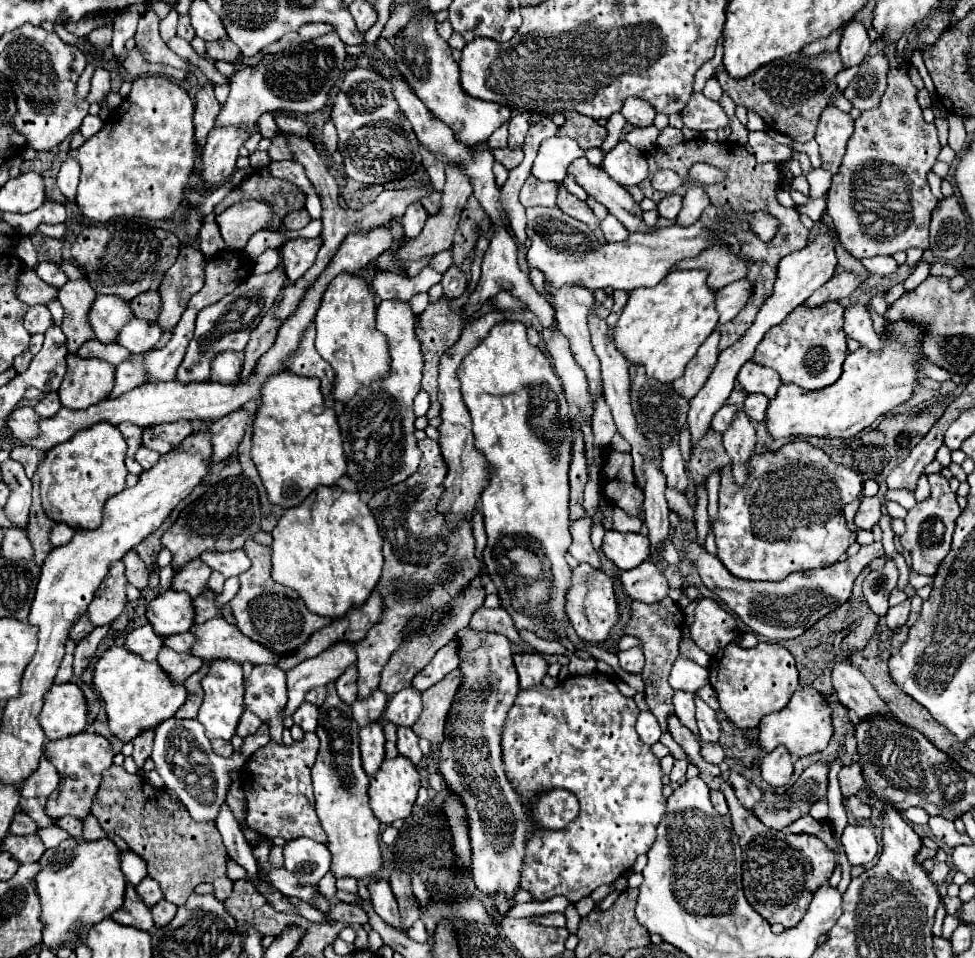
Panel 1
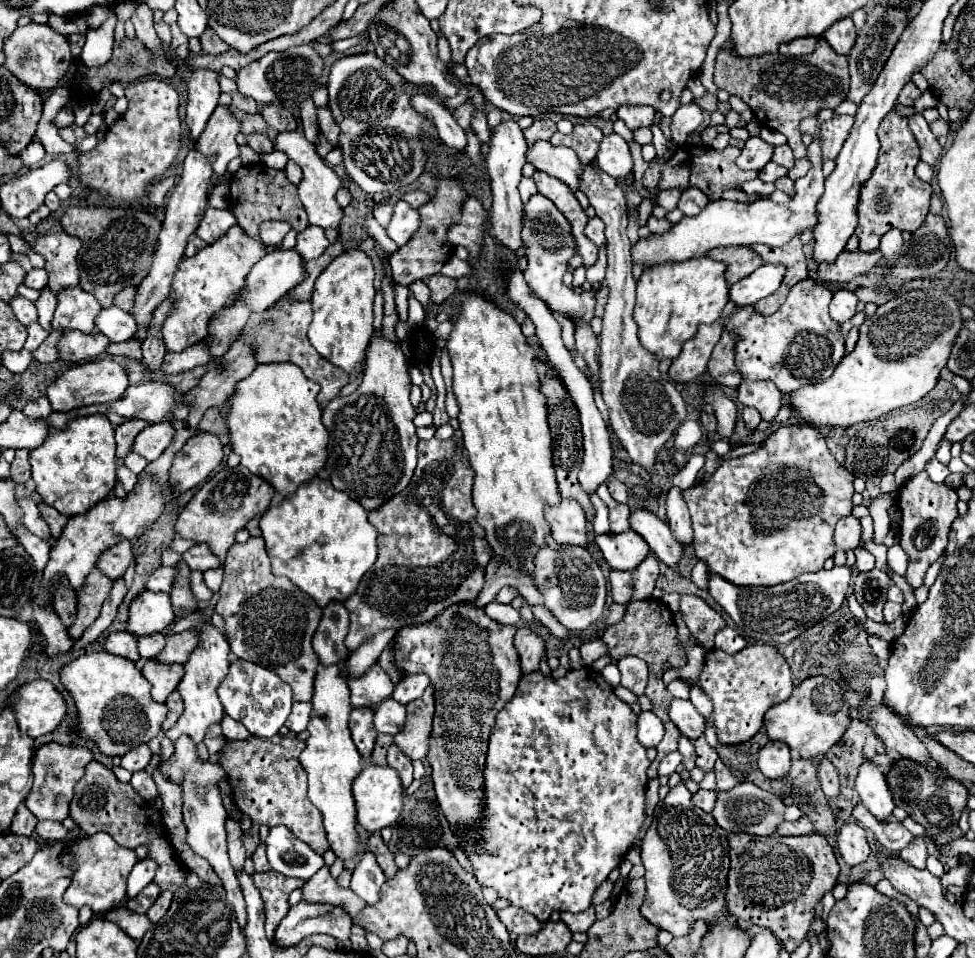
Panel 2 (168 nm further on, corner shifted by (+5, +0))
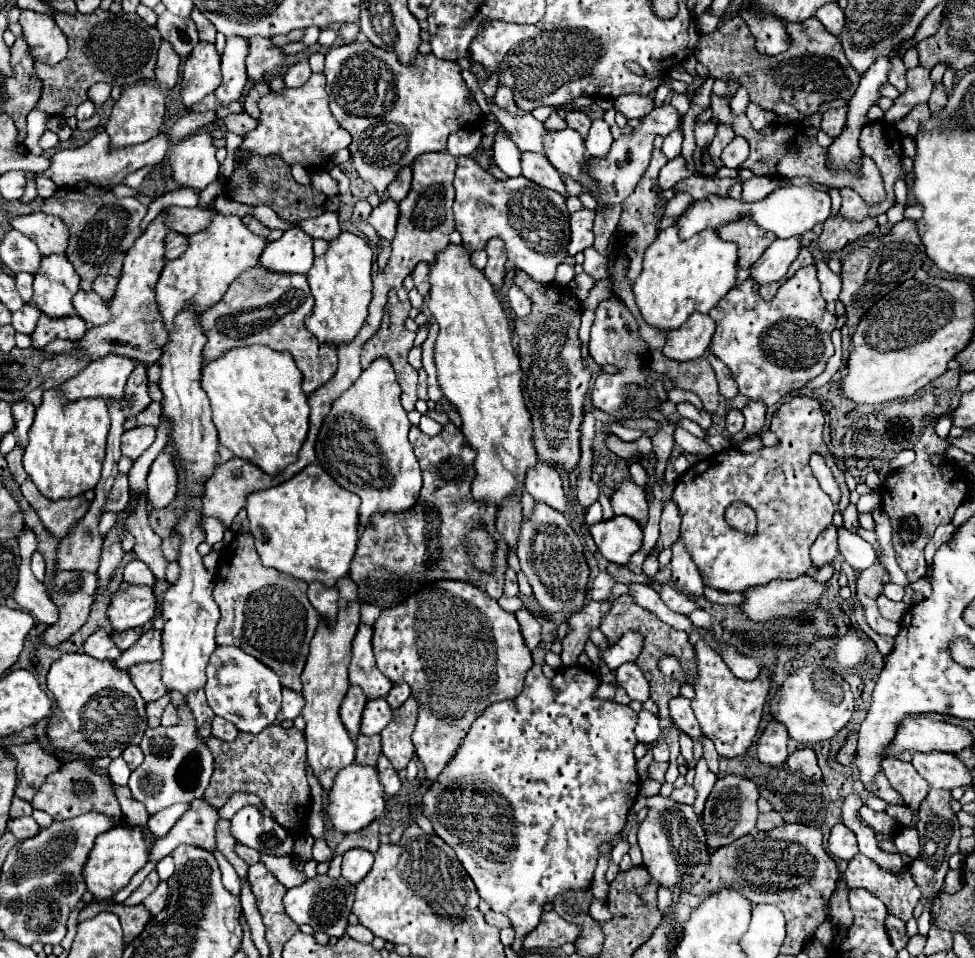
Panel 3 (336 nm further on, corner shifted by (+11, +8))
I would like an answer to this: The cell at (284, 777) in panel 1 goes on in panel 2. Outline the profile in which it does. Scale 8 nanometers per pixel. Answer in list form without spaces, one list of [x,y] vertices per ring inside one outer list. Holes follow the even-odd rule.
[[[250,735],[244,741],[226,743],[220,749],[218,763],[230,783],[234,805],[250,815],[254,829],[260,825],[286,825],[300,841],[322,855],[328,849],[328,841],[322,813],[306,797],[306,771],[298,761],[304,747],[306,743],[298,737],[278,737],[272,741]]]

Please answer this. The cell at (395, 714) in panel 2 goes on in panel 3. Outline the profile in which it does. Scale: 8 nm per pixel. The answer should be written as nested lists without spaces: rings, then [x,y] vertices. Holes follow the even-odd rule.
[[[368,699],[366,709],[362,713],[362,727],[364,735],[380,733],[392,721],[392,709],[388,707],[386,699]]]

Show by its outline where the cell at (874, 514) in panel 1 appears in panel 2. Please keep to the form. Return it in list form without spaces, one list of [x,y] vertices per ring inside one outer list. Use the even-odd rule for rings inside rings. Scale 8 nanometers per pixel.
[[[852,515],[842,517],[842,521],[838,521],[836,531],[834,531],[834,545],[836,551],[850,551],[856,549],[860,545],[860,521]]]

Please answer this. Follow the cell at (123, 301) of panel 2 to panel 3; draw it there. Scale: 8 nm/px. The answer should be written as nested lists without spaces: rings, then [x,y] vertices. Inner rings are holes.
[[[100,275],[94,283],[92,283],[92,289],[104,297],[104,301],[110,301],[116,293],[116,285],[118,285],[118,277],[112,277],[112,275]]]

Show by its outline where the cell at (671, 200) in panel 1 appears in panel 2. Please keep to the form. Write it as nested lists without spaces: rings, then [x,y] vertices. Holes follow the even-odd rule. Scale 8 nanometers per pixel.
[[[664,189],[658,193],[658,205],[664,207],[666,211],[672,211],[678,205],[680,195],[682,195],[680,189]]]

